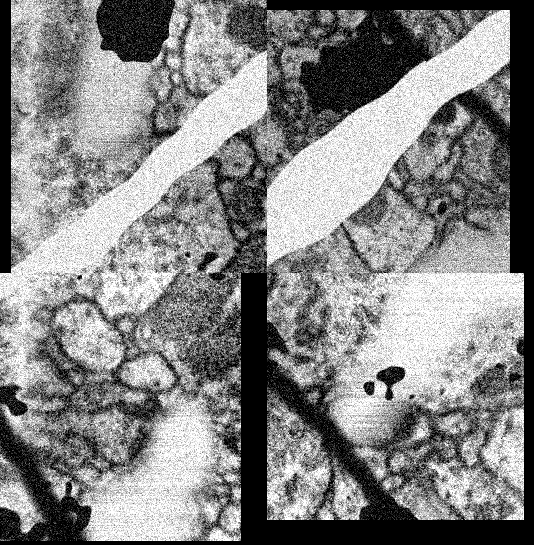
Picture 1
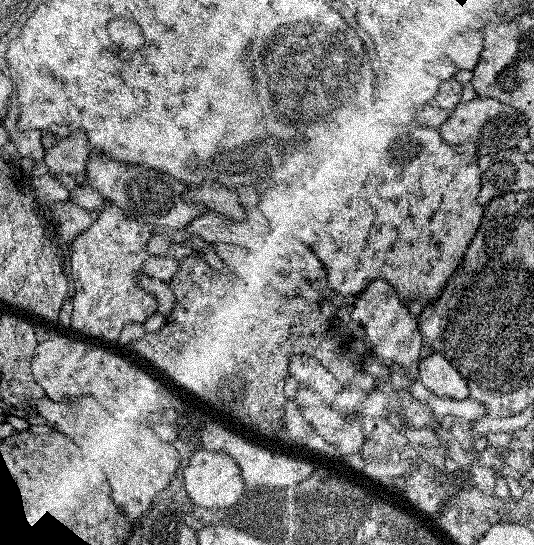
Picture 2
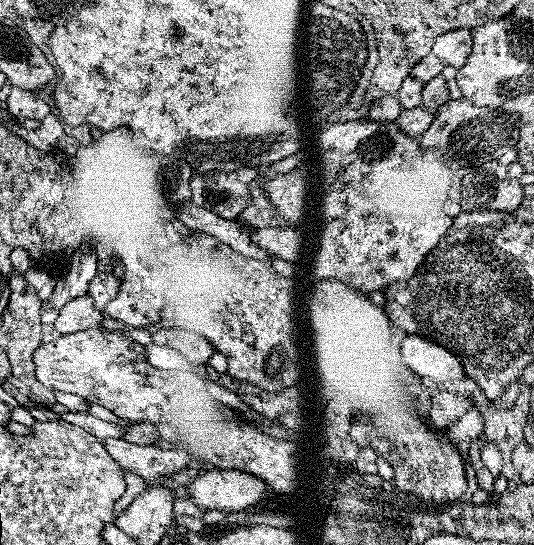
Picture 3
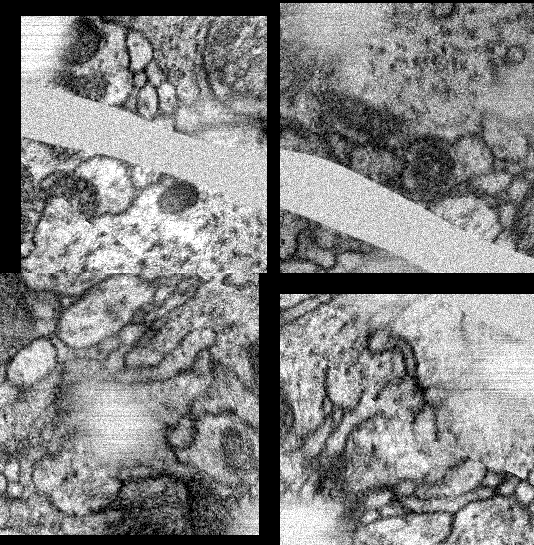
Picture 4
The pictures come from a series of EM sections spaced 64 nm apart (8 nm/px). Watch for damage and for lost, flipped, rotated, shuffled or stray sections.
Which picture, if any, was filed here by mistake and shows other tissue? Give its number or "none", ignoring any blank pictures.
none

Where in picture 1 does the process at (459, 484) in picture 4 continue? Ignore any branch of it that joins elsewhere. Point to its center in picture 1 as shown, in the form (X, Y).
(292, 124)

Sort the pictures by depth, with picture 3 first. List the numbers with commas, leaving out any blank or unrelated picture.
3, 4, 2, 1

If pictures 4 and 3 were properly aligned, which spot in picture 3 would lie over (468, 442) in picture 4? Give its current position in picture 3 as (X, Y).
(112, 362)

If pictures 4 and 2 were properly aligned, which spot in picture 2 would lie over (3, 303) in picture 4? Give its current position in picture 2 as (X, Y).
(468, 310)

